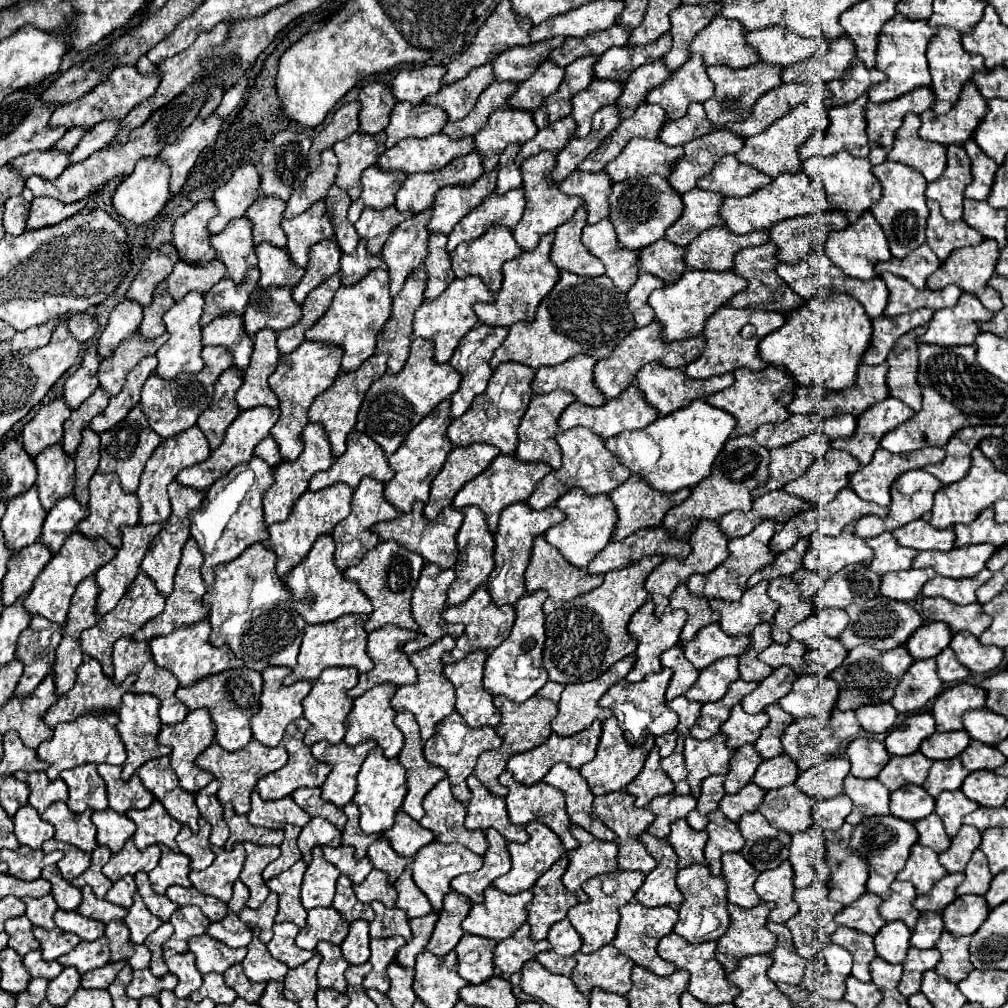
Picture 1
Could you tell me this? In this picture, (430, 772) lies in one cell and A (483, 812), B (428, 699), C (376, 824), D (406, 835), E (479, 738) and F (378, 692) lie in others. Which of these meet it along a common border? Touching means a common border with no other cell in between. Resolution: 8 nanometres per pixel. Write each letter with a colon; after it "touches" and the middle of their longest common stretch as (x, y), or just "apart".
A: apart
B: touches (415, 720)
C: touches (405, 778)
D: touches (409, 815)
E: touches (432, 762)
F: touches (400, 731)

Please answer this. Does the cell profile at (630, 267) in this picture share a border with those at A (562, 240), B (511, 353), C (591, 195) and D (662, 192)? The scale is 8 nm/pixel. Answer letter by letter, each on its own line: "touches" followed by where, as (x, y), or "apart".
A: touches (591, 251)
B: touches (614, 284)
C: touches (597, 222)
D: touches (617, 237)

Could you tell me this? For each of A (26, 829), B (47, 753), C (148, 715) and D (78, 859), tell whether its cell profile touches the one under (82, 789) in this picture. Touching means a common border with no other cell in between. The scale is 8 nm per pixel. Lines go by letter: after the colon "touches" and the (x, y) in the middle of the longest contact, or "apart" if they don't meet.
A: apart
B: touches (76, 766)
C: apart
D: apart

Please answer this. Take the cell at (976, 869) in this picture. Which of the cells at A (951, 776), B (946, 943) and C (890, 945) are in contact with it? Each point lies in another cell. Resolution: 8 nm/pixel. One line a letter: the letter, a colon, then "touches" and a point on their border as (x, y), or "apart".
A: apart
B: apart
C: apart

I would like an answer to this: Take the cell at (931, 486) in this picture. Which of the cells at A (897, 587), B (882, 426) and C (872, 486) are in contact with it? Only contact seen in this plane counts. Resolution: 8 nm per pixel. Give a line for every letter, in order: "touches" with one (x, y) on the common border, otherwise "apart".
A: apart
B: apart
C: touches (897, 477)

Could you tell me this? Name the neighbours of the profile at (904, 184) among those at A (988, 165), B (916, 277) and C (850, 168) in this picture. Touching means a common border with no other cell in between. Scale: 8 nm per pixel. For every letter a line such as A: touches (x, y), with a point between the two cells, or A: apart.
A: apart
B: touches (909, 252)
C: touches (881, 186)

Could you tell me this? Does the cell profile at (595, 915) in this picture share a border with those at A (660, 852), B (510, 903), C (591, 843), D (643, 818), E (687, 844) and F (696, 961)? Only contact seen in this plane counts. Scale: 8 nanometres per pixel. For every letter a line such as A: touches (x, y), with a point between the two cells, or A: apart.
A: touches (638, 888)
B: apart
C: touches (592, 878)
D: touches (633, 870)
E: apart
F: apart

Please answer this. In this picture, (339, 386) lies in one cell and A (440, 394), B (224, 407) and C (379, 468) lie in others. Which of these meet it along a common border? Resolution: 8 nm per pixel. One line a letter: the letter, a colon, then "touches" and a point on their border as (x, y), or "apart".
A: touches (365, 395)
B: apart
C: touches (346, 444)

